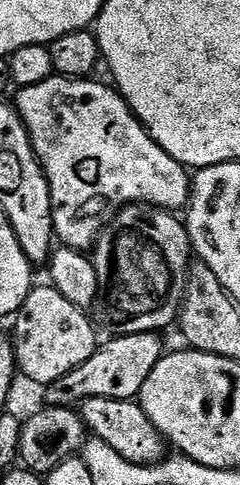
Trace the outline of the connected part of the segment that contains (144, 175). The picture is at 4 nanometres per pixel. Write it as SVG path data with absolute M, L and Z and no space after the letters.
M55 73L40 81L40 85L24 87L17 92L18 116L24 121L26 131L30 134L34 156L38 158L50 186L54 234L59 244L70 249L86 249L104 231L108 223L105 215L111 214L110 203L149 205L174 213L189 204L192 194L192 179L187 168L175 161L146 132L142 122L132 114L130 107L113 86L105 87L102 83L93 83L94 81L90 77L69 79L67 75Z

